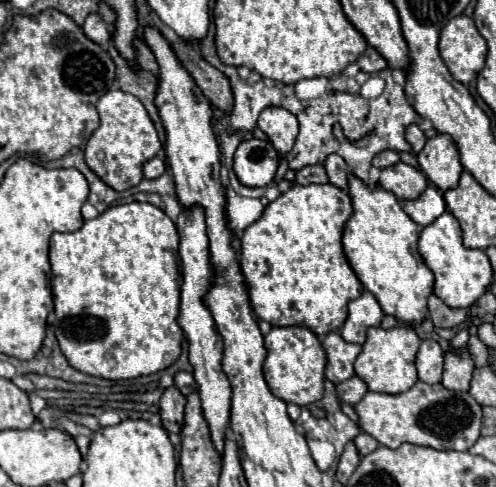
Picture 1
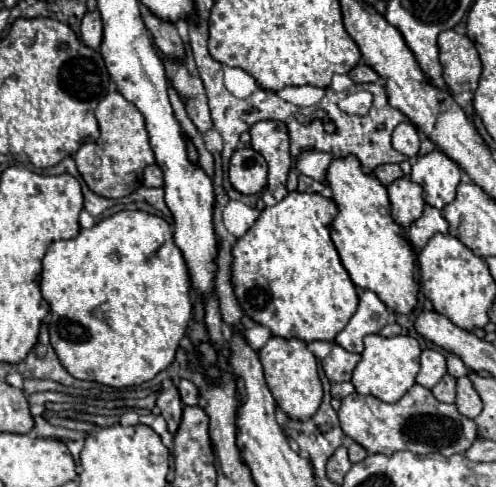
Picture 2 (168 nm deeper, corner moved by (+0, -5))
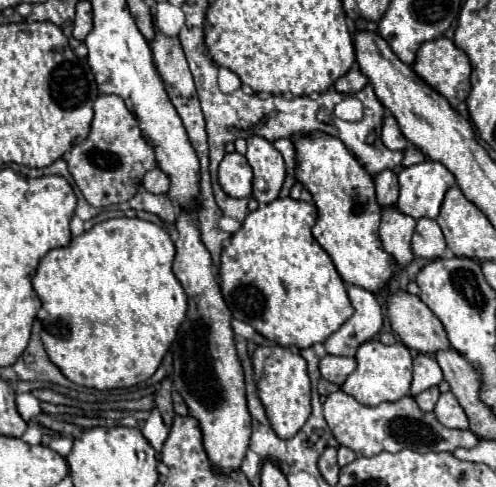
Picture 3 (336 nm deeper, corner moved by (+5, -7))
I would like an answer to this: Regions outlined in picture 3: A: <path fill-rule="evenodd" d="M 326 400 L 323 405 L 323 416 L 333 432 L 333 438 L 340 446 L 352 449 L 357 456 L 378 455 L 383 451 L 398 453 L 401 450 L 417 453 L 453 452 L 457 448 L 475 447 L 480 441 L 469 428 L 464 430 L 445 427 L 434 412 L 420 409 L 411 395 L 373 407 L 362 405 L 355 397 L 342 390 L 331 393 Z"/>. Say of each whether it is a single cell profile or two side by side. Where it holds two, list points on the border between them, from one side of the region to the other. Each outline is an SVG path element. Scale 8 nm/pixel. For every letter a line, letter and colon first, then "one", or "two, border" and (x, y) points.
A: one

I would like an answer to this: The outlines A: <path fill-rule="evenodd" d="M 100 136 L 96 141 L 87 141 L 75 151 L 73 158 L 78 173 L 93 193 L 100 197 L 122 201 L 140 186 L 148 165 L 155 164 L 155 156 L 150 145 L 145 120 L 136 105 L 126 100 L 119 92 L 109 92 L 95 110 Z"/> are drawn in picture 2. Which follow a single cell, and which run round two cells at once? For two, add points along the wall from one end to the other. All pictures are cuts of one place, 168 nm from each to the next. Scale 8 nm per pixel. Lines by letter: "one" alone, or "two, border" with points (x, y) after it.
A: one

